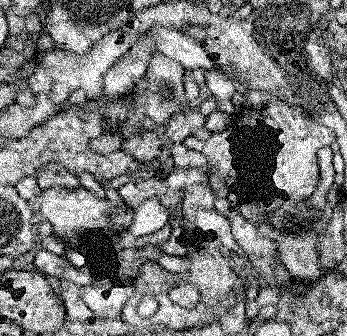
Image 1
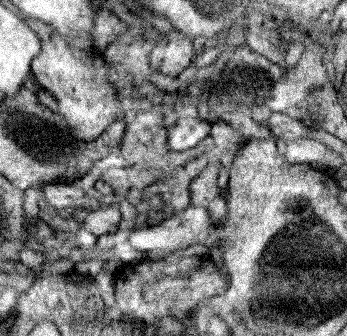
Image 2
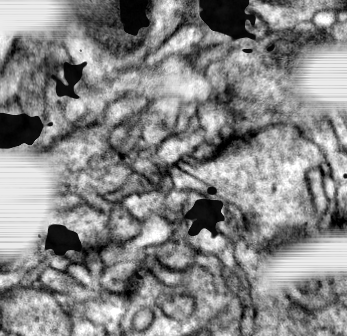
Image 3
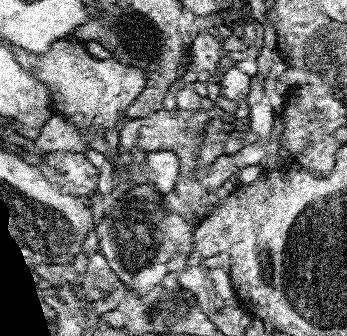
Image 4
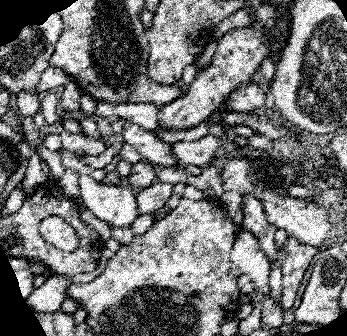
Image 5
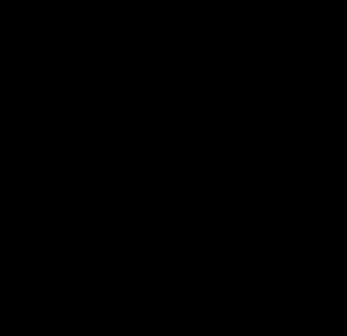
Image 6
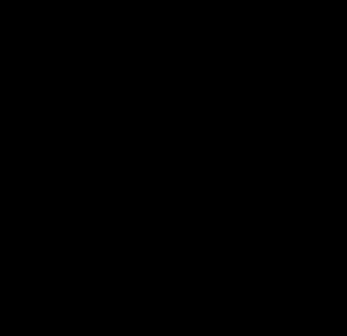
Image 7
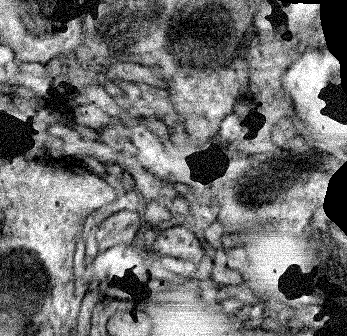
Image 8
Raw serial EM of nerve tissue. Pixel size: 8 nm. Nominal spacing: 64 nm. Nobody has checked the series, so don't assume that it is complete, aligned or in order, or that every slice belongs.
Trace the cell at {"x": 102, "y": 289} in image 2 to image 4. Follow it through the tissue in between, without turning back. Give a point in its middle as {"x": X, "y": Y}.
{"x": 291, "y": 76}

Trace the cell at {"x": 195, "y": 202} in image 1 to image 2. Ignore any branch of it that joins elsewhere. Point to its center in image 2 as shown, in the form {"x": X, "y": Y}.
{"x": 205, "y": 188}

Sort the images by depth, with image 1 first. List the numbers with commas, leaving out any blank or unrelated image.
1, 3, 8, 5, 2, 4

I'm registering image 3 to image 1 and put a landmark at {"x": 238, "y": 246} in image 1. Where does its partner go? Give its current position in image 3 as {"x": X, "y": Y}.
{"x": 238, "y": 268}

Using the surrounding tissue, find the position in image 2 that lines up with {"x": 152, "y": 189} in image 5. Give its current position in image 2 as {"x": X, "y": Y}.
{"x": 198, "y": 189}

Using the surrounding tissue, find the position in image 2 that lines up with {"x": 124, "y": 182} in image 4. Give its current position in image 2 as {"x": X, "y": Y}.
{"x": 191, "y": 96}

